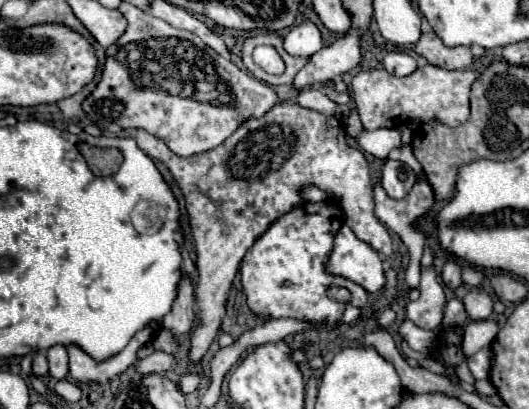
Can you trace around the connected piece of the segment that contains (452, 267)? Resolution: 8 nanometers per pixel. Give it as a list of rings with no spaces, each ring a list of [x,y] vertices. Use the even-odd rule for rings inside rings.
[[[447,261],[441,272],[441,279],[451,291],[457,291],[461,287],[461,269],[459,269],[459,265],[455,261]]]

